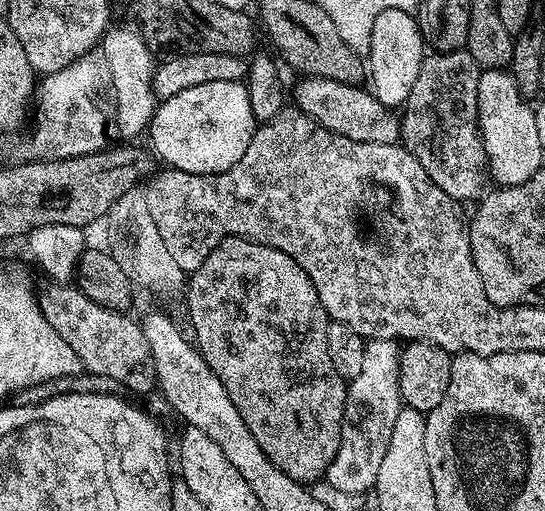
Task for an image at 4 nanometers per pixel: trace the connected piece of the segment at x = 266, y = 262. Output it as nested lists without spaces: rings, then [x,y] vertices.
[[[226,238],[221,240],[221,244],[217,244],[217,248],[213,248],[213,252],[209,252],[209,256],[205,256],[205,264],[201,264],[201,268],[190,271],[185,282],[186,294],[187,318],[191,321],[192,330],[190,333],[193,335],[199,354],[205,360],[205,364],[209,364],[217,380],[225,384],[225,392],[229,392],[229,400],[233,400],[237,412],[241,412],[241,420],[249,424],[249,432],[253,432],[265,456],[269,456],[269,460],[273,460],[273,464],[281,468],[281,472],[285,472],[285,476],[293,480],[304,484],[312,484],[311,482],[317,481],[318,478],[320,481],[326,475],[329,464],[337,456],[337,448],[341,444],[348,383],[341,376],[337,376],[333,368],[333,360],[329,360],[329,340],[327,339],[329,319],[321,304],[321,296],[317,296],[317,288],[313,288],[313,281],[309,280],[309,276],[305,276],[305,268],[301,268],[301,264],[293,260],[293,256],[285,256],[285,252],[277,248],[269,248],[265,244],[248,238]]]

